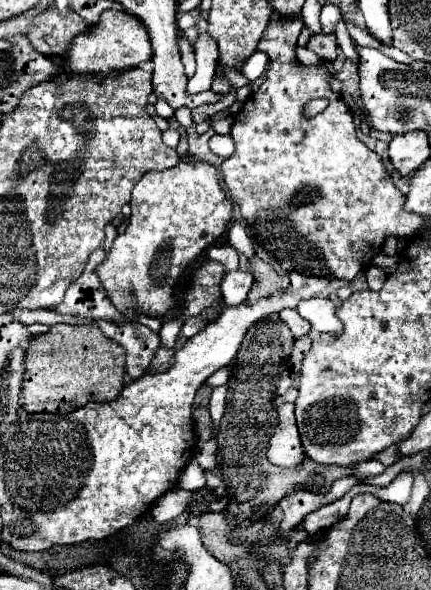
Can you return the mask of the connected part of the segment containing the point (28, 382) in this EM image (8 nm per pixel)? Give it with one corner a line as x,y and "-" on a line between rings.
56,324
48,334
30,340
22,384
22,408
26,412
66,414
88,402
116,400
124,388
126,352
106,338
96,324

